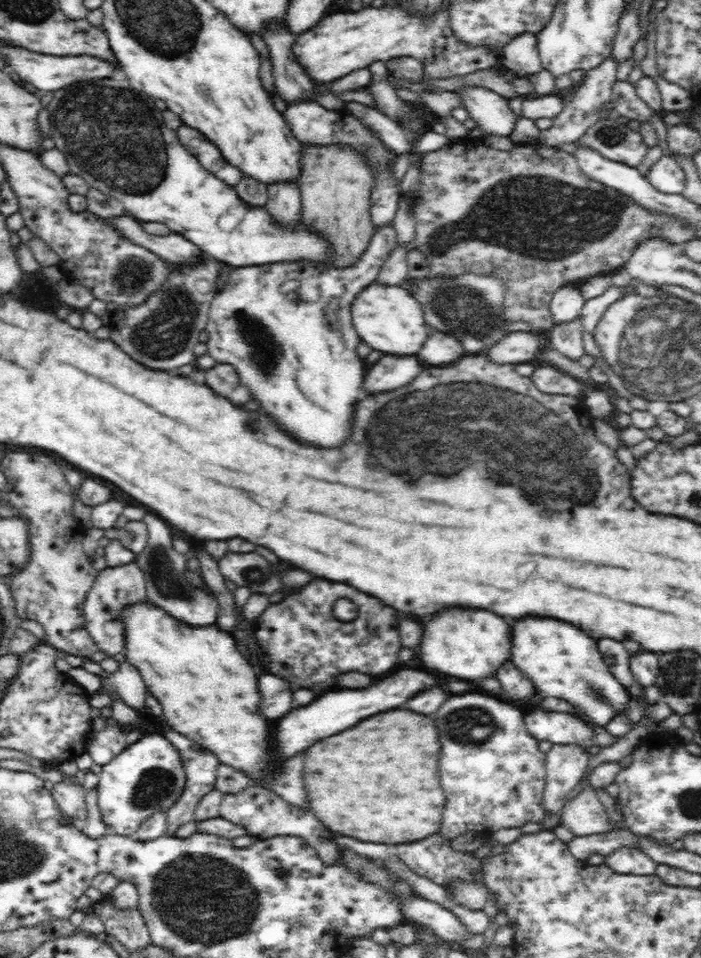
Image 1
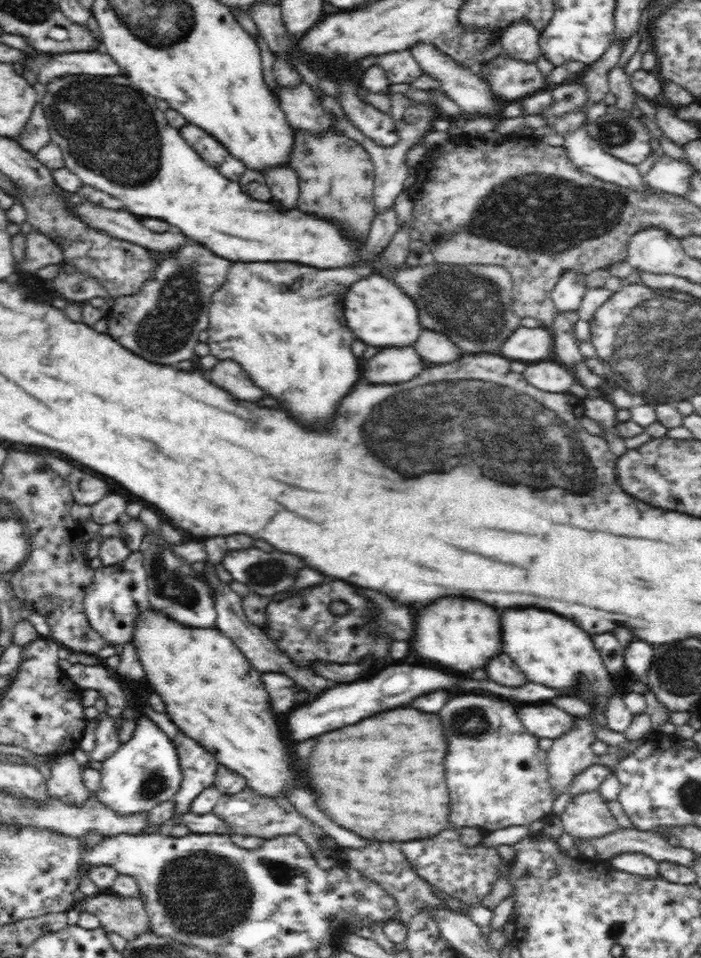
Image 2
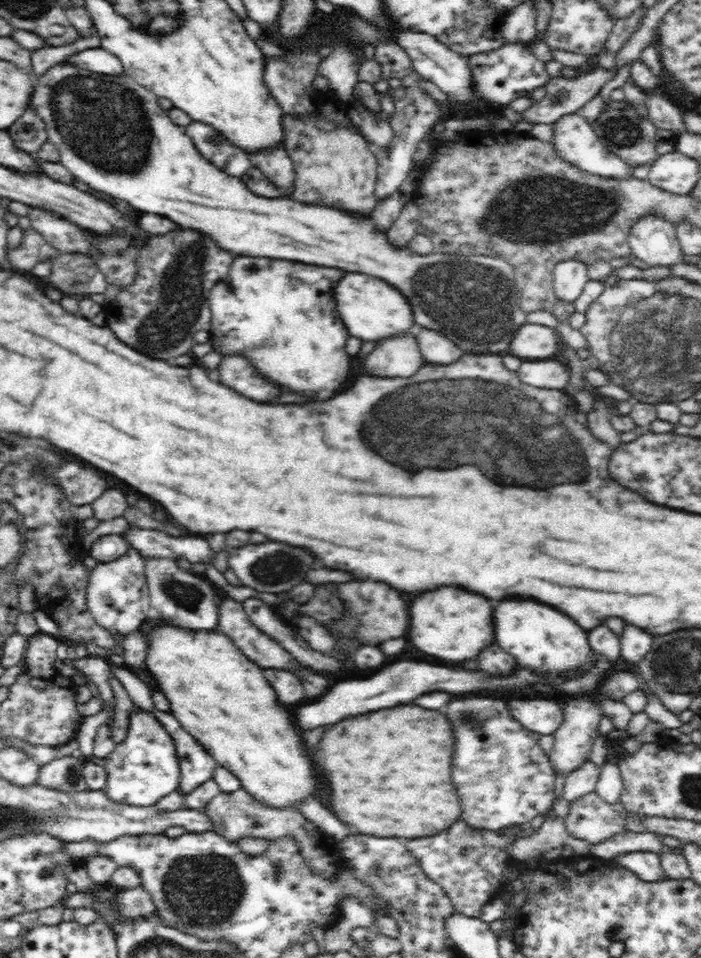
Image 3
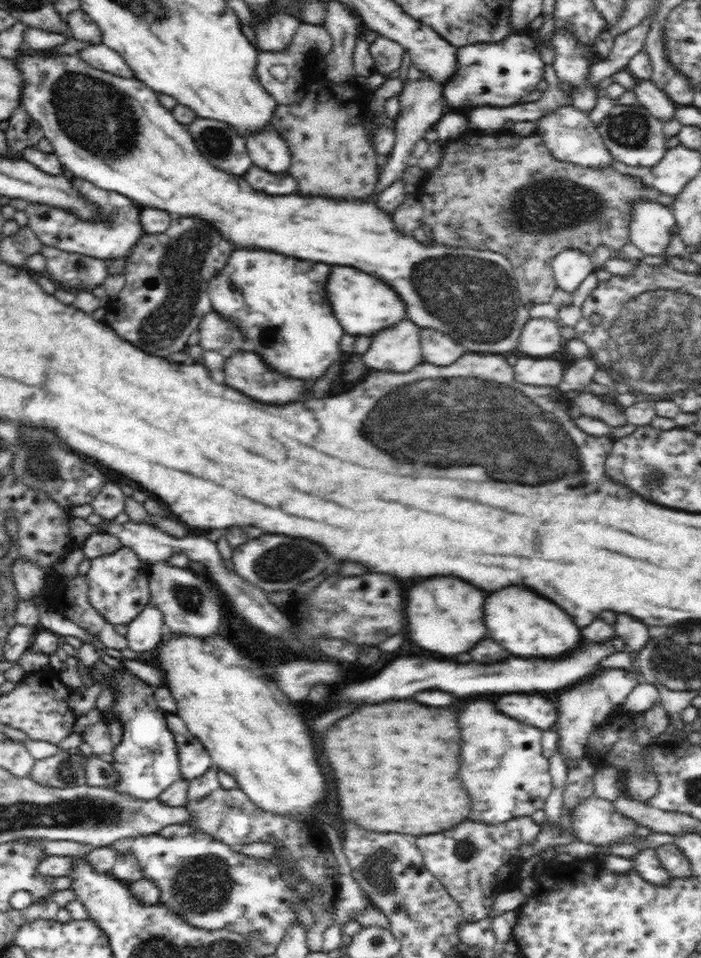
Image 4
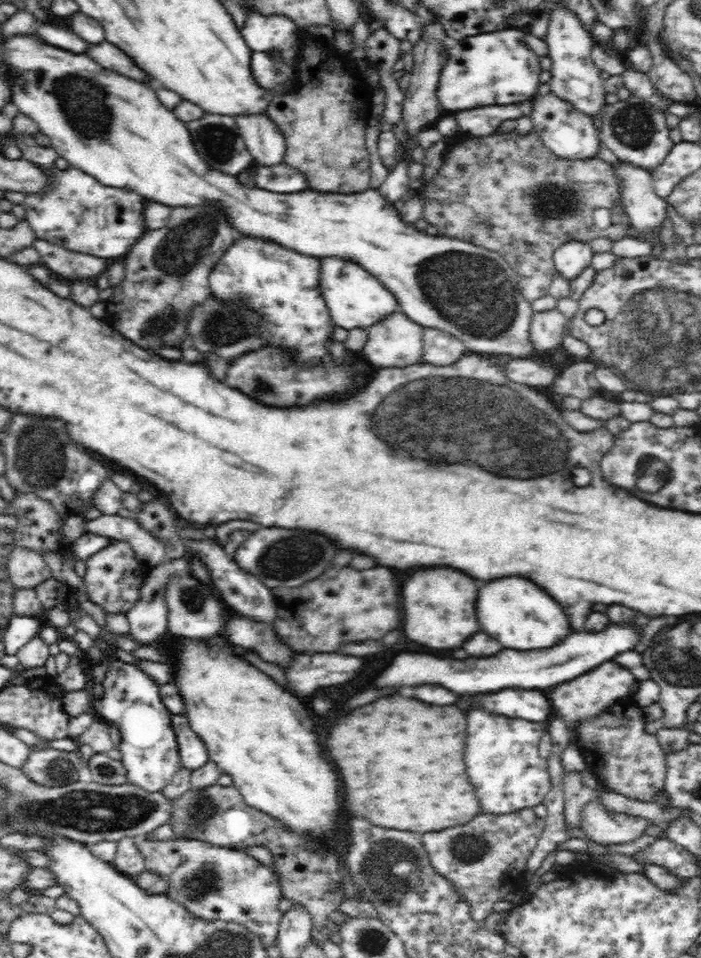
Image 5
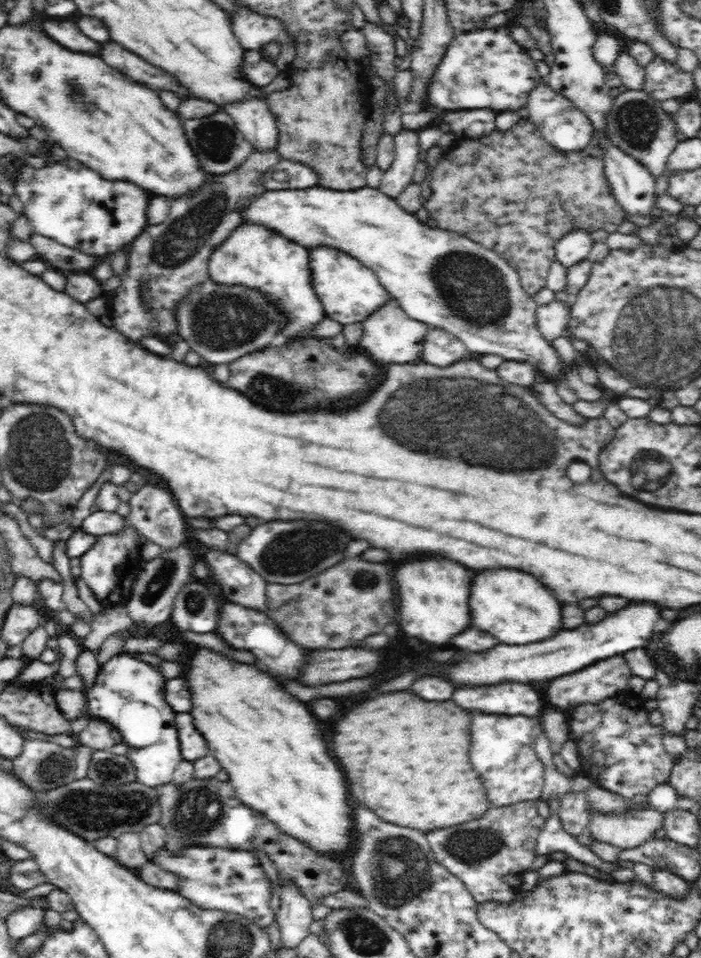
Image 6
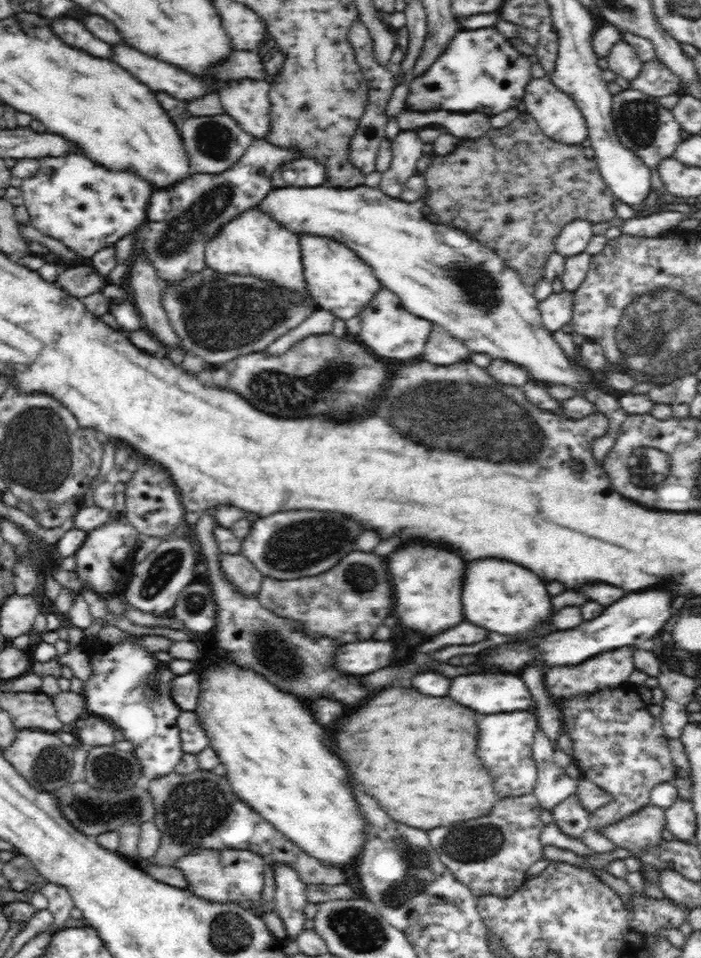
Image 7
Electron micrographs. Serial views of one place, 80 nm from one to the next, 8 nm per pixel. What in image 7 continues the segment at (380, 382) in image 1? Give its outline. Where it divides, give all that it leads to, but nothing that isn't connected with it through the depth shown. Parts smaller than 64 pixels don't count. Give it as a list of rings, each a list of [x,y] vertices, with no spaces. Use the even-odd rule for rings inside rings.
[[[383,285],[379,286],[359,316],[361,330],[358,338],[361,343],[377,356],[392,358],[392,360],[410,360],[414,356],[420,356],[424,352],[424,344],[428,340],[428,334],[434,328],[434,324],[424,320],[424,317],[418,318],[418,316],[408,314],[407,308],[401,304],[399,296]]]

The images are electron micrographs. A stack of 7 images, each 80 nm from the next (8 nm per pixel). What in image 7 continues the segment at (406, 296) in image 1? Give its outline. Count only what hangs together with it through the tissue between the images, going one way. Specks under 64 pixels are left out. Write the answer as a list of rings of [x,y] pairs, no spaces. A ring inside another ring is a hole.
[[[300,231],[297,242],[300,245],[301,274],[305,278],[308,294],[318,304],[318,308],[330,310],[335,318],[344,321],[358,316],[381,285],[372,267],[336,237]]]

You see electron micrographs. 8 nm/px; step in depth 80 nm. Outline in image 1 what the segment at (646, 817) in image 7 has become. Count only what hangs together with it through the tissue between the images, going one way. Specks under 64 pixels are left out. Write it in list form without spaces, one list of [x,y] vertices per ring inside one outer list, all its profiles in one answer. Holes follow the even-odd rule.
[[[594,790],[580,791],[567,801],[561,812],[560,823],[578,837],[603,835],[615,828]]]

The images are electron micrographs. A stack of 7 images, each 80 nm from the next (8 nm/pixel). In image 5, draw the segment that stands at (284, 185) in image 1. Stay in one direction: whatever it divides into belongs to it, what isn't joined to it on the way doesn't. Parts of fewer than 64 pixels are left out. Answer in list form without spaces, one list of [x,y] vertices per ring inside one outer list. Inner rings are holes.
[[[266,112],[238,113],[233,118],[256,163],[260,163],[260,166],[284,163],[284,137]]]

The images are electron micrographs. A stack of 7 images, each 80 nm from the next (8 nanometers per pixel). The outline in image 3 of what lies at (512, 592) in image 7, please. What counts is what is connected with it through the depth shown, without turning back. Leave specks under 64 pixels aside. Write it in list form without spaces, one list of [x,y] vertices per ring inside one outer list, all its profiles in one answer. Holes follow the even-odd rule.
[[[502,600],[494,610],[494,630],[498,646],[512,654],[518,664],[528,664],[528,668],[548,668],[548,672],[560,672],[560,668],[568,668],[570,674],[574,673],[572,678],[578,678],[582,668],[586,674],[598,661],[598,656],[594,656],[592,648],[588,646],[588,634],[582,632],[574,620],[534,600]]]

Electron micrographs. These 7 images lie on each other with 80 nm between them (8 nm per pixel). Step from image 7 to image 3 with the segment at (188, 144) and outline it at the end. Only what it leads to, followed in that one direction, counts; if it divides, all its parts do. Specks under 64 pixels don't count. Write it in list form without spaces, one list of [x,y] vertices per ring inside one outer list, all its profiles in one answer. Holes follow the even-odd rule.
[[[192,121],[185,129],[202,156],[230,176],[241,177],[253,166],[249,152],[233,144],[215,125]]]

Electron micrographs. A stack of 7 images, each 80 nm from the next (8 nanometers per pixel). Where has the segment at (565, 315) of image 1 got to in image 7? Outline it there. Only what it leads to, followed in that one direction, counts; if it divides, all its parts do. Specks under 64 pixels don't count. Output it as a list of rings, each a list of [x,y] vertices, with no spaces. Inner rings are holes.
[[[576,218],[560,230],[555,240],[555,252],[565,258],[576,256],[586,250],[592,237],[592,222]]]

